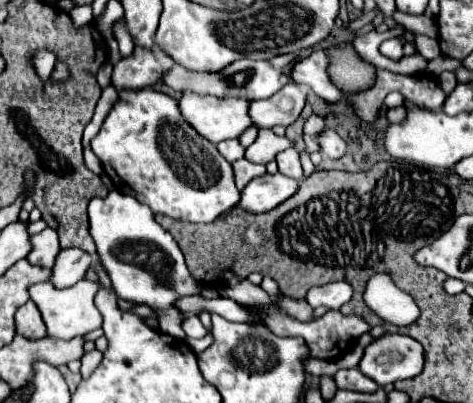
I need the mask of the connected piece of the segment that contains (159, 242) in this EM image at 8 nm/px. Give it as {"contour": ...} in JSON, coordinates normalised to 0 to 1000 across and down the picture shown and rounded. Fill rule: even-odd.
{"contour":[[[237,471],[224,491],[199,491],[186,506],[190,531],[190,581],[203,600],[207,640],[228,675],[241,725],[283,754],[309,754],[330,774],[334,814],[347,829],[359,829],[368,839],[393,839],[385,819],[385,774],[372,764],[372,749],[389,734],[423,730],[427,700],[406,690],[406,680],[393,665],[389,635],[372,605],[372,596],[351,576],[330,546],[317,516],[309,516],[300,501],[292,501],[279,486],[254,481]],[[254,605],[283,605],[283,620],[292,630],[266,630],[254,625]]]}

